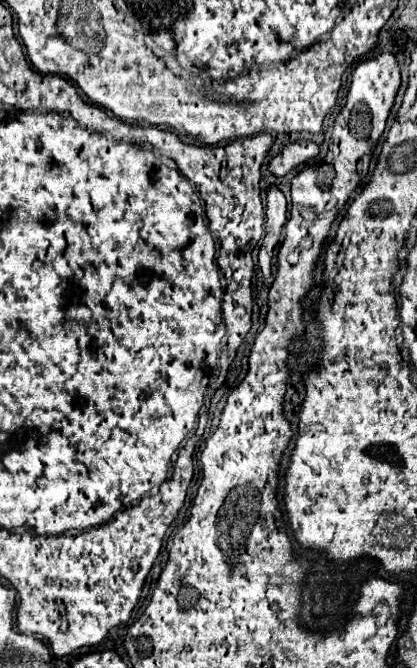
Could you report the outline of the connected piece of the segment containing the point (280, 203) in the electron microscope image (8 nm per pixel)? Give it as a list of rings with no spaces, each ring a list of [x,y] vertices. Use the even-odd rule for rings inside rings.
[[[272,185],[268,191],[268,205],[266,205],[266,223],[264,223],[266,237],[264,237],[260,255],[258,255],[258,265],[260,265],[264,279],[270,277],[272,255],[282,237],[284,223],[286,223],[286,199],[284,199],[282,191],[276,185]]]

